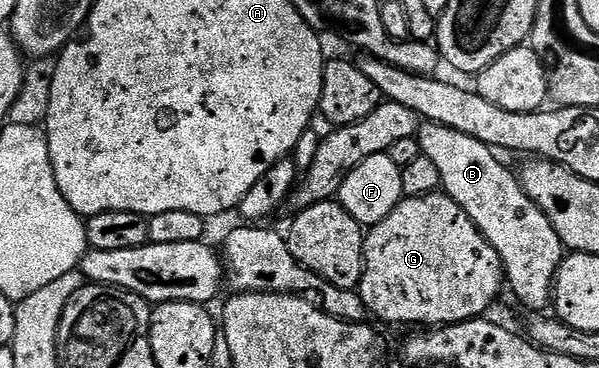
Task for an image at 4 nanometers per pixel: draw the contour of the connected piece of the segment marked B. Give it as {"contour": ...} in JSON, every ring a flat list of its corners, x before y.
{"contour":[[423,120,417,128,417,139,419,141,419,150,422,156,429,158,433,166,437,166,439,183,442,191,465,214,469,214,471,221,477,226,480,234,497,250,499,261,503,263,503,274,506,287,511,288,511,292,524,304,531,308,532,313,539,314,544,311,543,308,552,303,553,289,555,286,555,272,561,266,565,249,553,222,542,210,532,202,529,194,525,194,522,184,519,183,518,175,514,171,510,172,501,161,498,160,496,149,491,148,485,142,477,142,477,138,469,138,469,134,461,134,449,126,441,126,432,120]]}

